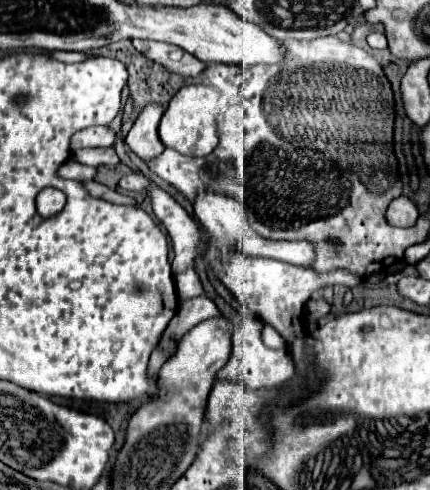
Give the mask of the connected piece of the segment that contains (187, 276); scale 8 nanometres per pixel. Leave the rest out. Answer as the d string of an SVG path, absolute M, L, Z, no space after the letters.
M192 267L186 273L176 275L174 281L176 281L176 293L178 293L180 301L186 301L186 299L202 295L202 285L200 285L198 275L196 275L196 271Z

